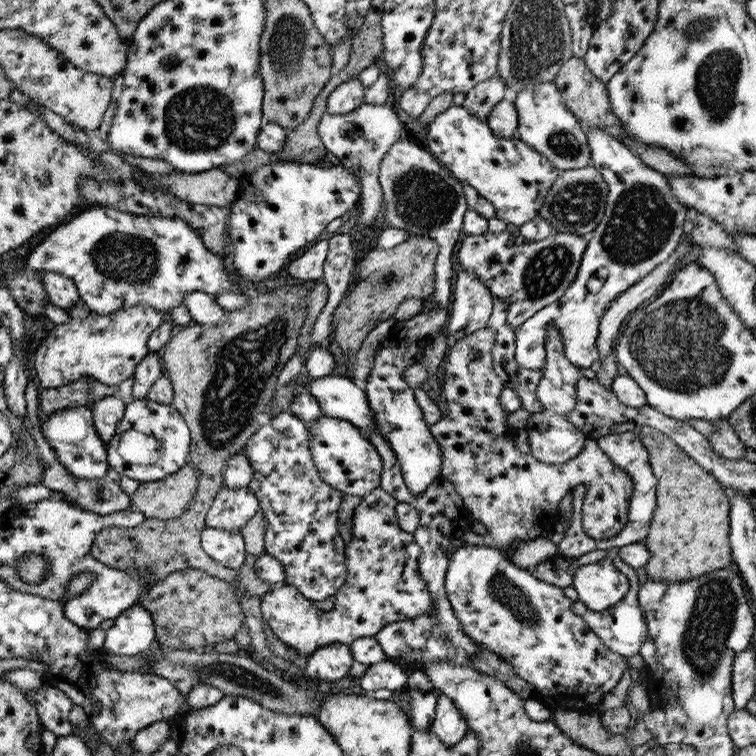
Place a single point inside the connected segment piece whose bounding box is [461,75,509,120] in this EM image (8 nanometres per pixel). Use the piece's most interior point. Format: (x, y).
(479, 100)

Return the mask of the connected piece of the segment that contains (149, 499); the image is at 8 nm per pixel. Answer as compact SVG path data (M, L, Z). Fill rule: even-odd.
M186 463L177 472L163 479L140 482L137 485L137 490L132 495L129 495L130 509L141 512L145 518L155 517L164 521L173 518L181 514L181 512L185 511L191 505L191 499L193 499L195 487L197 487L197 479L199 479L199 472L191 464Z

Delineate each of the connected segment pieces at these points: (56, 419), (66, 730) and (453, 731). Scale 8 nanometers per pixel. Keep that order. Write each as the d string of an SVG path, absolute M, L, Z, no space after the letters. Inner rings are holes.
M86 402L78 408L59 410L47 417L39 418L41 435L49 443L57 461L77 478L101 478L105 476L108 468L106 445L99 440L92 426L91 406L90 402Z
M41 686L37 690L23 691L23 695L33 703L39 722L45 731L52 732L56 737L73 734L73 725L68 721L72 704L58 688Z
M441 692L435 702L434 719L429 729L437 736L439 743L447 748L455 747L468 730L459 710Z

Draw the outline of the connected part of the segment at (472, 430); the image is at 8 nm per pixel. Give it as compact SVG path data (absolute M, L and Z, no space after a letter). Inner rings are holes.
M488 327L477 330L470 336L455 340L451 350L445 352L440 365L439 379L442 385L441 396L447 406L443 416L431 424L429 432L441 447L440 474L447 479L461 497L470 517L485 526L486 546L497 550L506 557L514 543L543 538L557 522L556 503L575 486L584 484L584 497L581 502L581 528L595 540L607 540L615 536L627 523L631 478L615 468L611 460L597 446L594 440L586 439L583 449L575 458L561 464L547 464L537 461L531 453L521 452L513 445L513 432L504 424L506 411L499 401L502 382L491 364L491 350L495 332Z

